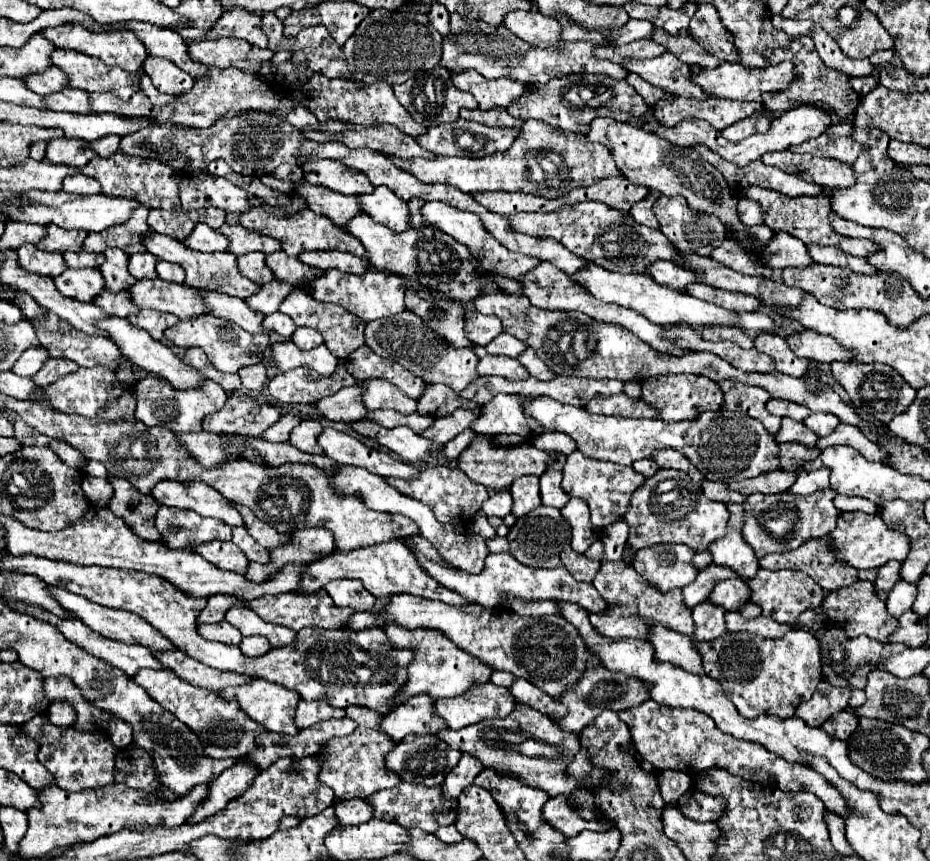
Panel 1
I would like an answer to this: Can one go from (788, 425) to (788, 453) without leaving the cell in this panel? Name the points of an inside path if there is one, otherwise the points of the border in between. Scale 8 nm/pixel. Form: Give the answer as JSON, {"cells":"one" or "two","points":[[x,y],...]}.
{"cells":"two","points":[[778,444],[795,442],[801,445],[806,445],[810,448],[816,446]]}

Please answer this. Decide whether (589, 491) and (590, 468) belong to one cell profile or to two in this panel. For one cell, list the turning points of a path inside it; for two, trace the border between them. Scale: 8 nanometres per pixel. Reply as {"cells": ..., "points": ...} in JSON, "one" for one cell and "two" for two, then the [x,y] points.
{"cells":"one","points":[[592,480]]}

